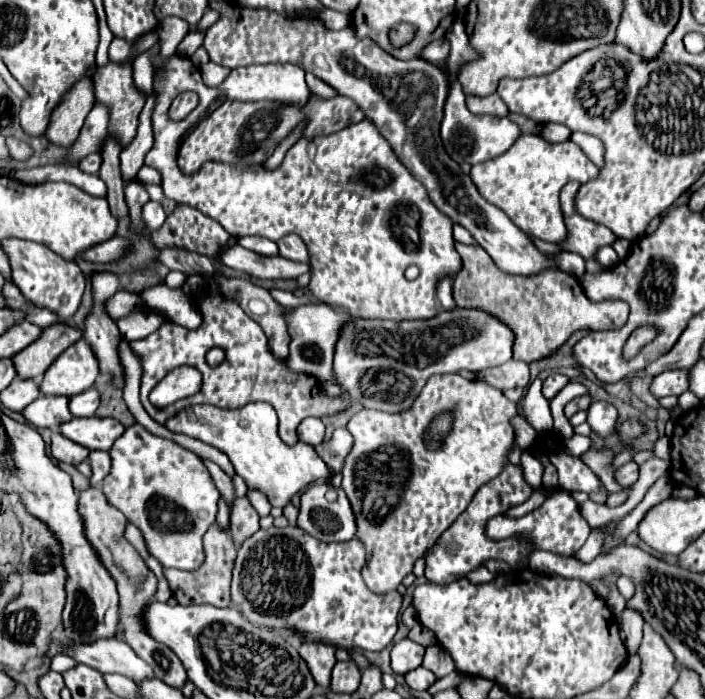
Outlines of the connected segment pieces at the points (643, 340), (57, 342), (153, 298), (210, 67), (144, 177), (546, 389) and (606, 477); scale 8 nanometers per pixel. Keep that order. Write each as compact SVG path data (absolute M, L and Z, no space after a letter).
M637 328L637 332L633 332L633 336L627 340L627 346L625 346L625 358L631 358L637 354L637 348L645 346L649 340L653 340L655 332L653 328Z
M53 324L45 328L39 340L35 340L27 348L23 348L23 352L11 358L17 376L23 380L41 376L53 364L53 360L81 336L83 336L81 330L71 328L67 324Z
M153 286L143 290L141 298L149 308L165 310L175 324L181 324L185 328L199 328L201 314L197 312L193 300L183 294L183 290L175 290L169 286Z
M207 62L205 66L201 66L201 74L203 74L205 84L217 86L217 84L221 84L221 80L225 80L225 76L229 74L229 68L215 64L215 62Z
M143 166L143 170L139 172L137 180L143 182L143 184L157 184L157 186L161 186L161 172L151 168L151 166Z
M551 374L551 376L547 376L547 378L543 380L543 396L545 396L547 400L551 400L567 382L569 382L569 378L563 376L563 374Z
M603 446L603 448L599 448L599 450L589 450L589 452L581 454L579 458L581 458L597 476L601 476L601 480L605 482L605 488L607 488L609 492L619 492L619 490L621 490L621 486L617 486L617 484L613 482L613 472L611 472L611 468L609 468L611 460L615 458L615 452L613 452L611 448Z

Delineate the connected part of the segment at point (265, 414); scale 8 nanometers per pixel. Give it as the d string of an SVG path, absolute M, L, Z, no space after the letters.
M253 402L239 410L221 410L217 406L209 404L197 404L189 406L177 416L169 418L165 422L165 428L177 434L185 434L191 438L197 438L229 456L229 460L235 466L235 472L245 480L249 488L259 488L267 494L271 506L283 508L293 494L307 488L311 482L317 482L321 478L329 478L325 462L317 456L315 448L297 442L295 446L285 444L277 434L277 414L271 404L265 402Z

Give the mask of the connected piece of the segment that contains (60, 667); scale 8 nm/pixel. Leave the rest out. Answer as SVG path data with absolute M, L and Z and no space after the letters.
M59 654L51 659L50 669L59 673L63 673L73 666L76 666L77 662L72 658Z

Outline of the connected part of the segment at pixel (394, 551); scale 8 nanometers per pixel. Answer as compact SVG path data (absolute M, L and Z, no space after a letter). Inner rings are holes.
M437 374L427 380L411 408L397 414L363 408L349 420L347 430L353 434L355 442L341 470L341 488L345 490L355 514L355 538L367 552L363 580L371 592L387 594L397 590L401 580L413 570L415 560L425 556L435 540L457 520L461 512L465 512L479 486L487 484L501 472L507 462L507 452L515 442L515 432L509 424L509 418L515 414L517 404L507 400L501 390L479 380L465 380L459 374ZM443 412L453 412L453 426L441 446L431 450L425 446L423 436L433 420Z

